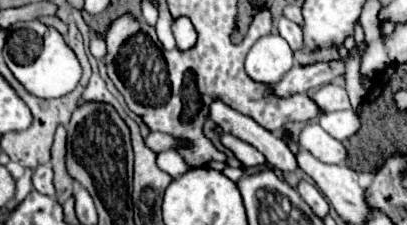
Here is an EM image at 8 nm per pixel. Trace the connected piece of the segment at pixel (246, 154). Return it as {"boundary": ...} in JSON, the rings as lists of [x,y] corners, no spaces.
{"boundary":[[[221,132],[219,140],[221,140],[221,144],[223,144],[227,150],[231,150],[231,152],[235,154],[235,158],[237,158],[243,166],[253,168],[253,166],[263,166],[263,164],[265,164],[265,156],[263,156],[259,150],[255,150],[251,144],[239,140],[237,136]]]}

